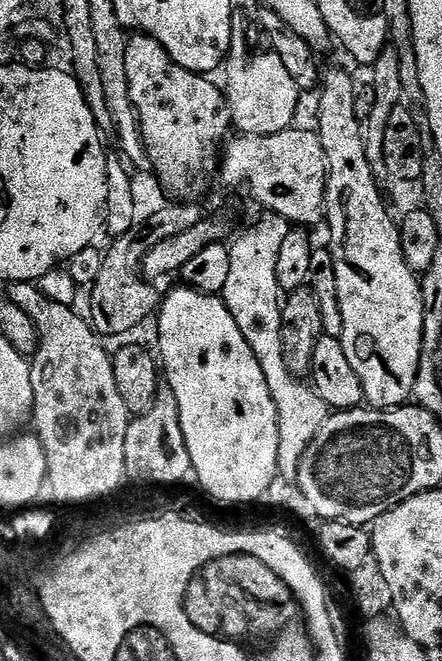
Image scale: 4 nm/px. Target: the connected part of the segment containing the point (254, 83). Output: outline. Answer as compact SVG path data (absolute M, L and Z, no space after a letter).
M240 26L232 29L232 50L228 54L226 69L228 68L228 88L226 84L226 99L231 123L237 133L246 136L269 136L278 134L282 130L293 127L296 116L296 107L302 97L301 88L290 78L282 59L273 50L260 52L257 56L248 56L248 48L244 45L244 32Z

